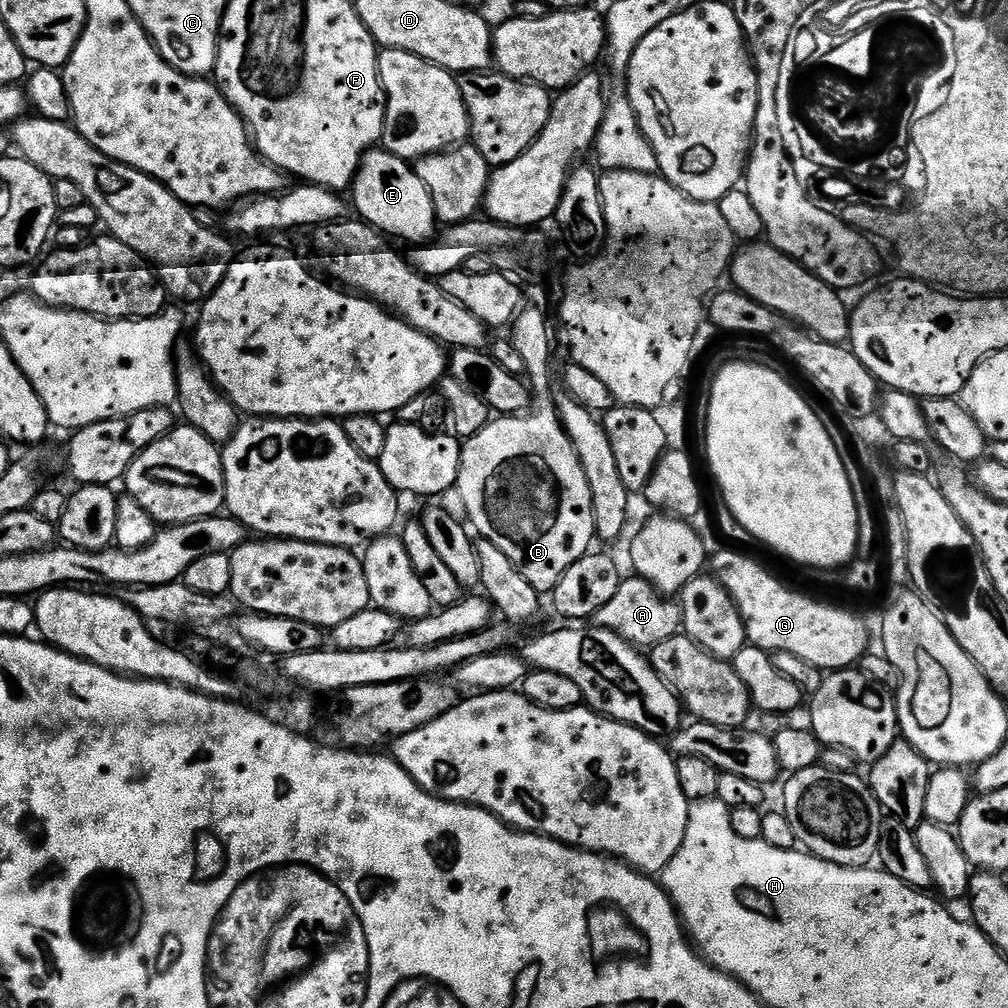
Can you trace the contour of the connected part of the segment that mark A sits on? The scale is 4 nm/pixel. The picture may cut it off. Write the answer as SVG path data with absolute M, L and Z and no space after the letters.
M635 574L621 579L614 598L602 606L594 617L595 627L608 628L626 641L641 650L650 650L658 642L666 642L666 638L681 635L684 619L680 613L680 605L658 591L650 581L643 580Z

